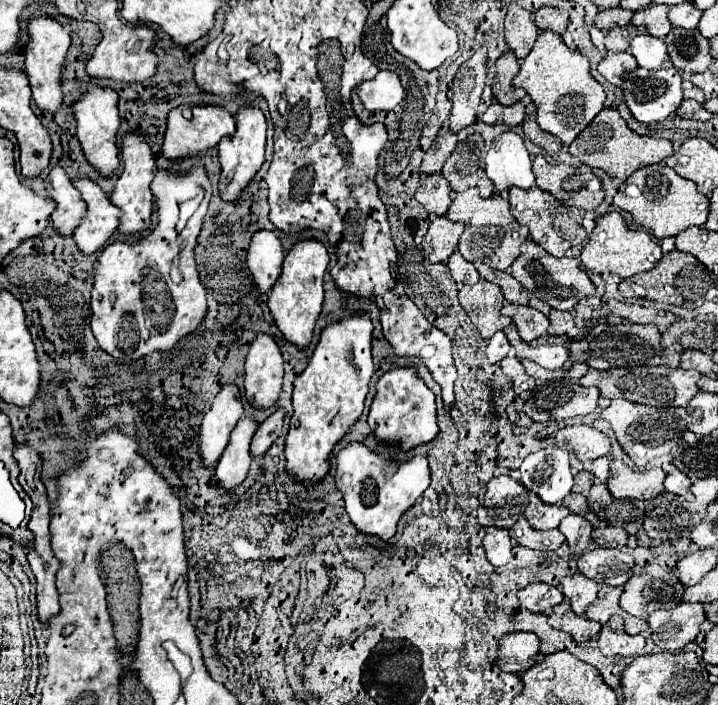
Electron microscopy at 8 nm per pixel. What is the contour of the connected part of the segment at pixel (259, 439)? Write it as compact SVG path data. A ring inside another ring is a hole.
M276 409L254 433L252 437L252 443L250 443L250 453L254 457L258 455L264 455L270 445L280 437L282 433L282 425L284 425L284 409Z

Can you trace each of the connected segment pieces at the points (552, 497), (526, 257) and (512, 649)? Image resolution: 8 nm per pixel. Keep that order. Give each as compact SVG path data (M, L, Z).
M548 445L528 455L520 467L520 483L524 483L528 493L538 495L542 503L556 505L574 485L568 459L568 449L556 445Z
M532 239L522 243L522 253L512 263L510 271L512 271L512 277L518 279L524 289L528 289L540 301L548 303L552 309L558 309L558 311L572 311L572 307L580 299L594 295L594 285L592 285L590 277L586 275L586 271L580 269L578 259L574 259L574 257L556 259L556 257L548 255L540 245L532 243Z
M506 633L498 639L498 667L506 673L524 673L540 659L540 641L532 633Z

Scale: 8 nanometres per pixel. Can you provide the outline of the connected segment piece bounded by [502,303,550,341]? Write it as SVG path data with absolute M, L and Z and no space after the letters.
M506 303L502 307L502 315L506 317L512 317L520 337L524 341L534 341L538 337L542 337L546 331L548 331L548 317L544 317L540 311L528 307L528 305L510 305Z

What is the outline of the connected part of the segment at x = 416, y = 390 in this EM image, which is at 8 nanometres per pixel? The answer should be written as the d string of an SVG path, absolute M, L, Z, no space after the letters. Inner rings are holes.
M412 367L392 369L384 373L376 383L376 397L370 407L368 425L378 443L400 447L402 451L410 451L416 445L428 443L438 433L434 393L424 385Z

